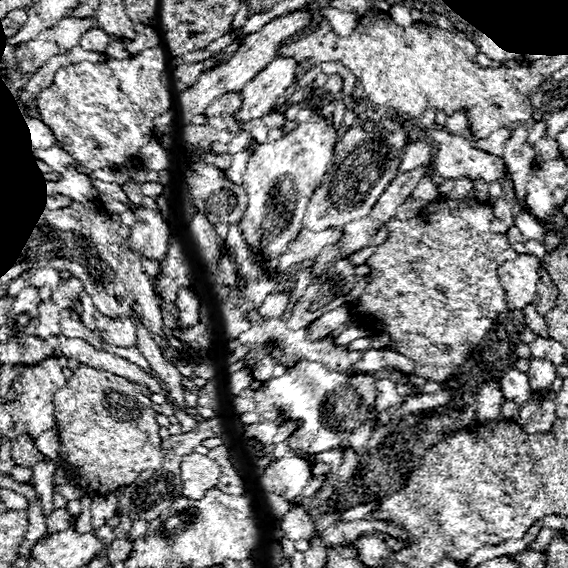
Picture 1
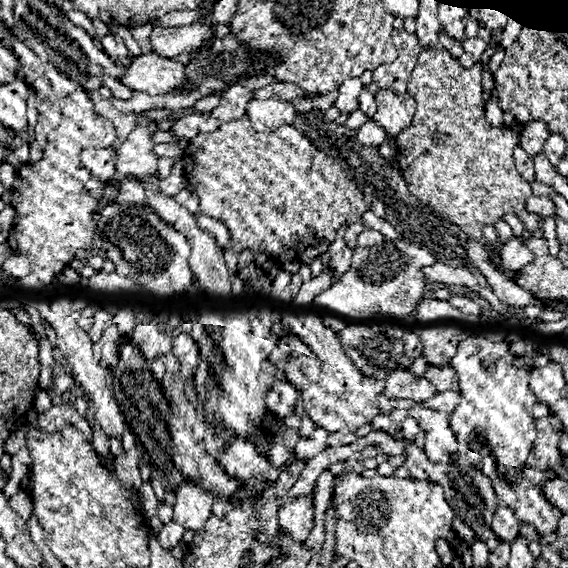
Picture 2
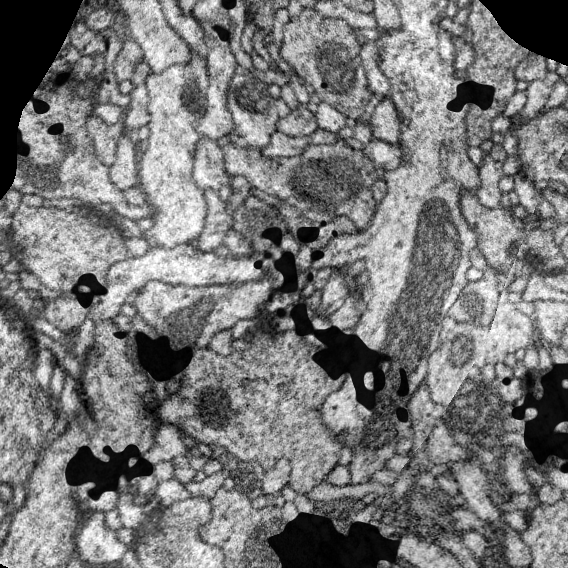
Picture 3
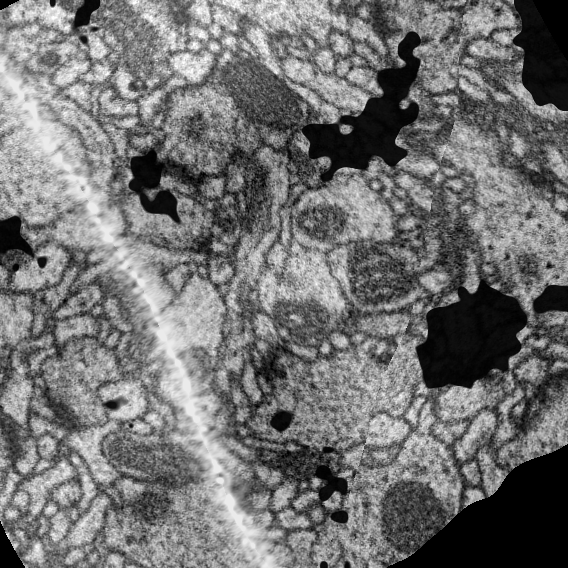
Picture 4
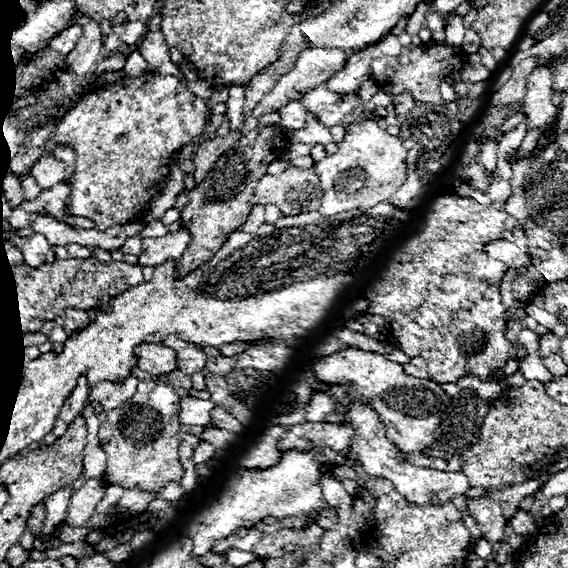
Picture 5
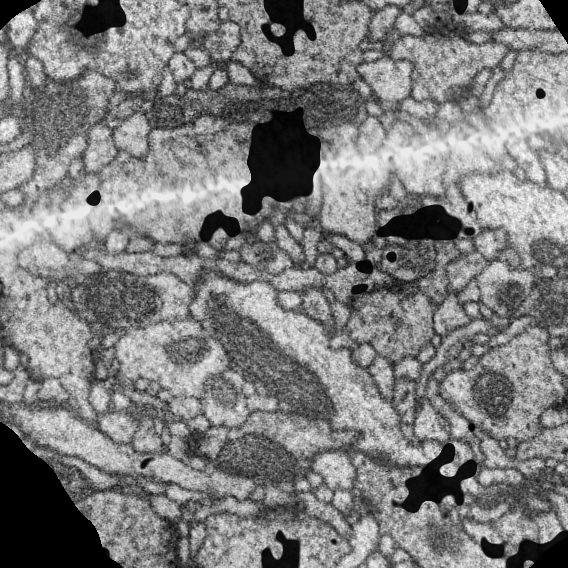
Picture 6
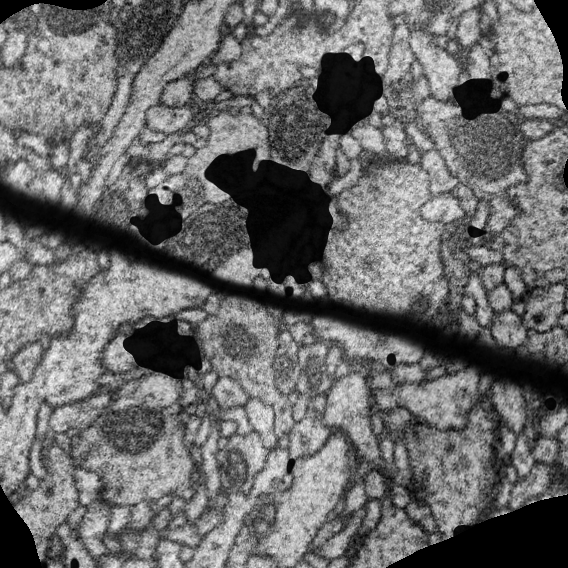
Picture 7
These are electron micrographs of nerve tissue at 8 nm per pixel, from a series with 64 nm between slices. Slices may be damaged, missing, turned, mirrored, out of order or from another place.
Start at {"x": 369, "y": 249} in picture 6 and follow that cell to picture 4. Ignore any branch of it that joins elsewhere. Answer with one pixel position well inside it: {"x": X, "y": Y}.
{"x": 178, "y": 276}

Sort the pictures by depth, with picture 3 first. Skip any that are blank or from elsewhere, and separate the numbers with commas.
3, 5, 7, 6, 2, 1, 4

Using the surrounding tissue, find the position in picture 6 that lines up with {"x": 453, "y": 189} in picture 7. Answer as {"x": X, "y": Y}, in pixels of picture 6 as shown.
{"x": 112, "y": 132}

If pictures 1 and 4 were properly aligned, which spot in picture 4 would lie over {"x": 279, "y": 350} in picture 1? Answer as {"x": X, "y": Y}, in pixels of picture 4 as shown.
{"x": 238, "y": 284}

